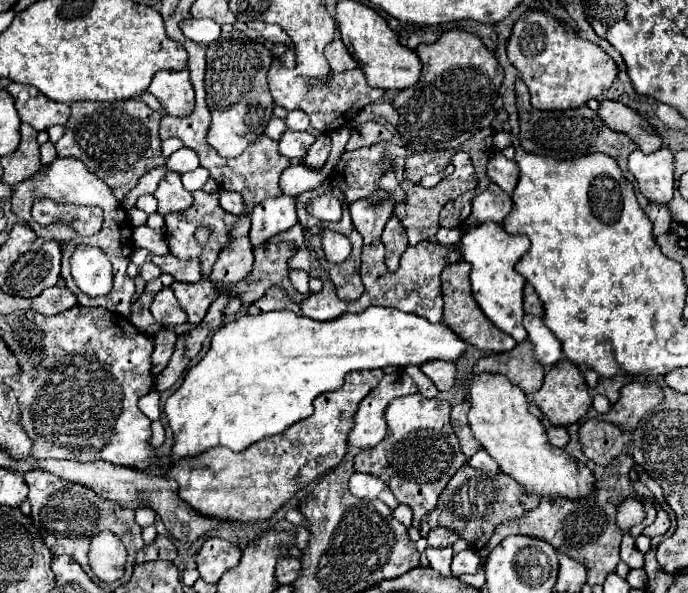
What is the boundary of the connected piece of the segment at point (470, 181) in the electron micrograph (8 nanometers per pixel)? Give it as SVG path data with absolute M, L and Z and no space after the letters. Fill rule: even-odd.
M465 152L461 154L455 154L453 156L453 174L449 174L447 180L439 182L437 186L433 188L423 188L423 186L415 186L411 188L411 208L407 210L397 210L397 216L409 236L409 244L415 246L423 240L431 240L435 236L435 232L439 230L439 210L443 208L443 204L447 204L449 200L455 200L459 194L475 188L475 174L473 174L473 166L471 166L471 160Z

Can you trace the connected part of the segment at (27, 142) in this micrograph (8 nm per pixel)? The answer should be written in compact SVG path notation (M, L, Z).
M21 124L21 142L13 154L1 158L1 168L3 168L1 182L9 186L23 182L27 176L35 174L41 168L37 132L29 124Z

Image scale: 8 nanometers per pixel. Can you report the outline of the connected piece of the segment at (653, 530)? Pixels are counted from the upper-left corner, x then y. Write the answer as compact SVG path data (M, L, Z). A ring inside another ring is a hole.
M659 510L659 512L657 512L657 518L655 518L655 522L653 522L651 526L647 526L647 528L643 530L643 534L645 534L645 536L649 536L649 538L663 536L663 534L669 530L669 526L671 526L669 514L667 514L665 510Z

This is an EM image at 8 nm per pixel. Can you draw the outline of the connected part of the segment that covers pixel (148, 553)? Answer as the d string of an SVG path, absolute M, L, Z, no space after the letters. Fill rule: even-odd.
M157 534L155 542L145 546L137 552L137 562L149 562L149 560L175 560L177 558L177 546L169 536Z

